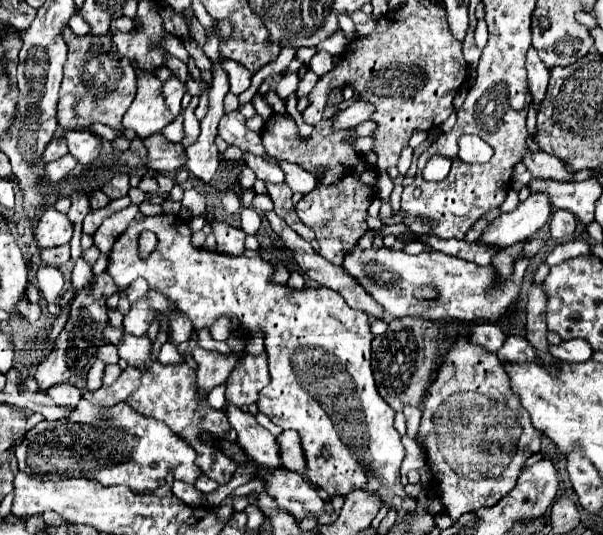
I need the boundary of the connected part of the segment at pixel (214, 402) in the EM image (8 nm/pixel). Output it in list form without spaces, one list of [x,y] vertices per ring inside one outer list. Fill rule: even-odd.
[[[221,384],[216,386],[207,396],[208,403],[215,409],[220,410],[226,403],[225,399],[226,385]]]

